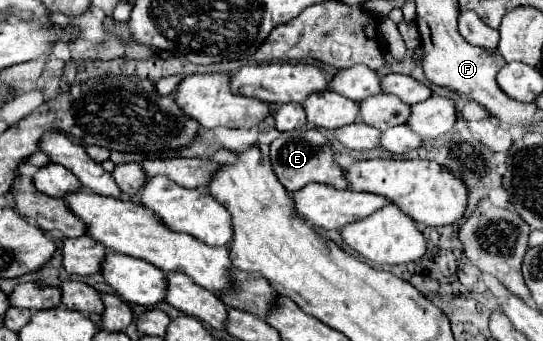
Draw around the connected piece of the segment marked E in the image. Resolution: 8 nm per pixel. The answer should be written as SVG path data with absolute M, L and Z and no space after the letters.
M297 130L285 132L271 144L271 164L279 182L289 190L301 190L311 182L327 182L335 188L347 188L349 182L343 174L343 168L333 160L331 142L319 130Z

